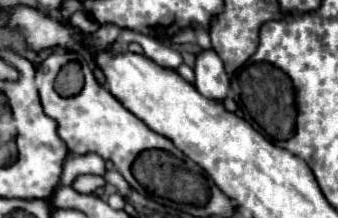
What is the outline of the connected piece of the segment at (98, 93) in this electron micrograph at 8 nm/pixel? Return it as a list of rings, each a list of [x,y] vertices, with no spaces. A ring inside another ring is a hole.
[[[55,51],[36,67],[35,85],[41,95],[41,105],[49,117],[53,117],[59,123],[59,135],[67,143],[69,151],[75,155],[85,153],[97,153],[103,159],[111,159],[115,163],[115,169],[125,177],[125,181],[141,193],[141,185],[131,175],[131,165],[135,157],[141,151],[147,149],[163,149],[175,155],[181,155],[181,151],[163,135],[151,131],[141,119],[137,119],[131,111],[127,111],[109,91],[105,91],[93,75],[92,63],[83,57],[82,53],[75,51]],[[71,60],[78,60],[81,63],[81,71],[84,76],[83,91],[77,97],[63,99],[55,93],[54,79],[58,74],[58,66],[64,66]]]

